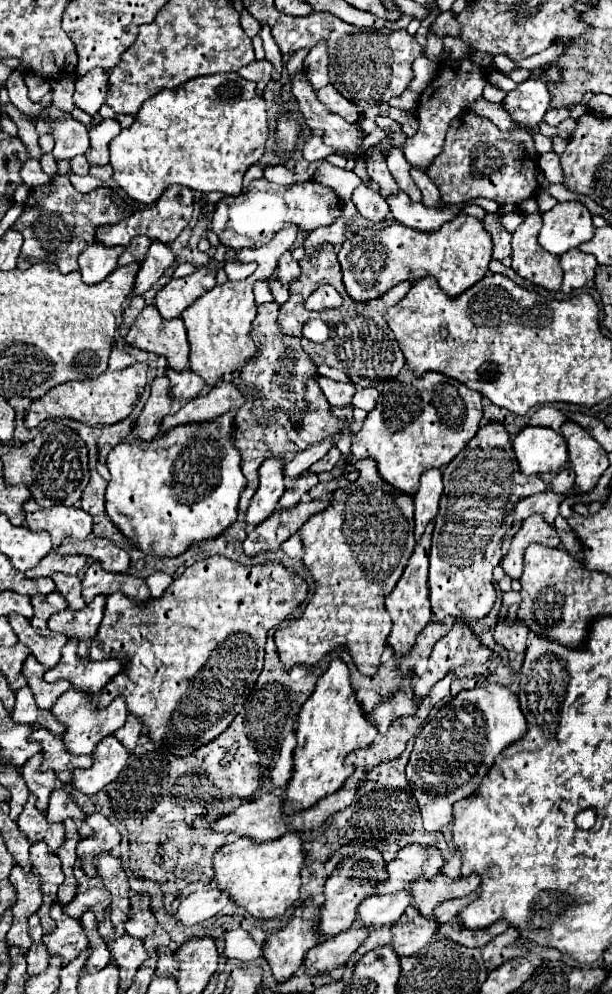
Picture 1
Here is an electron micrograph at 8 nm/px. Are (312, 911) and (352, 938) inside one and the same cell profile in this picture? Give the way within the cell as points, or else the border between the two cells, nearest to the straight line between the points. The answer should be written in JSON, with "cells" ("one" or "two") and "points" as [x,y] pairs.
{"cells":"two","points":[[304,966],[304,960],[307,951],[315,947],[315,945],[318,945],[320,942],[322,942],[322,940]]}

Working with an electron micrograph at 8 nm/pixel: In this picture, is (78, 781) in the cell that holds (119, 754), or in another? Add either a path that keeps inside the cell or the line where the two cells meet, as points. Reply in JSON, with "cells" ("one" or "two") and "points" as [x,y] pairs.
{"cells":"one","points":[[86,785]]}

